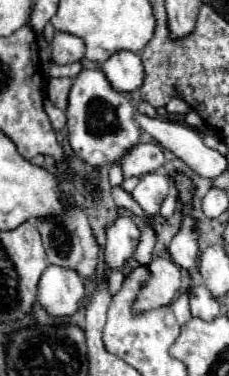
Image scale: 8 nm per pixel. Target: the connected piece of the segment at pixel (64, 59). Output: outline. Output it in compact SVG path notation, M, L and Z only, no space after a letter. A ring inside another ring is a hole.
M55 33L53 45L51 45L51 57L57 65L81 61L83 55L85 55L85 43L81 37L71 33Z

